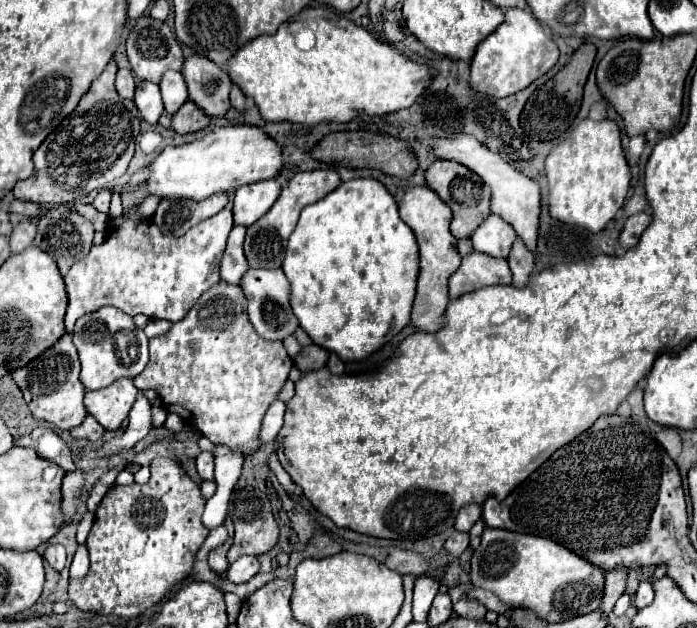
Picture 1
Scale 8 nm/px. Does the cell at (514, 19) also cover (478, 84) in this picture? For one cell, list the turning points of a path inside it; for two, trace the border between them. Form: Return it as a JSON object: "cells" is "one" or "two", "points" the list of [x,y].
{"cells":"one","points":[[507,56],[497,79]]}

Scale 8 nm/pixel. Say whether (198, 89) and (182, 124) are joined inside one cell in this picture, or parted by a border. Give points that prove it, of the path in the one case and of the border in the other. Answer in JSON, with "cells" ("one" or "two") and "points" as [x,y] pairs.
{"cells":"two","points":[[188,99],[192,100],[197,106],[199,106],[199,108],[201,108],[201,110],[203,110],[205,114],[208,114],[210,117],[212,117]]}

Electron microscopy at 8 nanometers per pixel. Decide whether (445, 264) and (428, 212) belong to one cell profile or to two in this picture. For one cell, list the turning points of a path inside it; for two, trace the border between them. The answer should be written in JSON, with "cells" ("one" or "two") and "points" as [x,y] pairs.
{"cells":"one","points":[[437,239]]}

